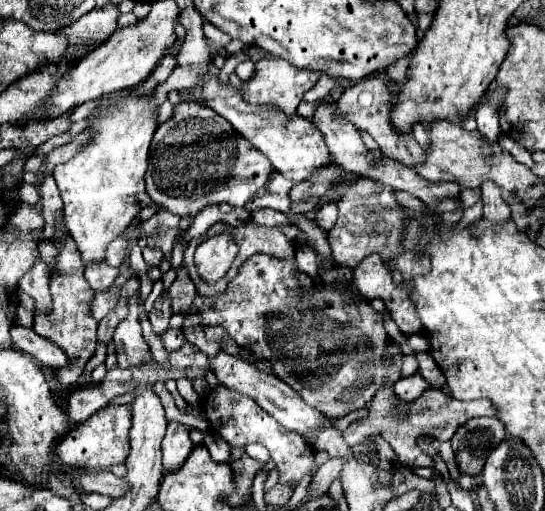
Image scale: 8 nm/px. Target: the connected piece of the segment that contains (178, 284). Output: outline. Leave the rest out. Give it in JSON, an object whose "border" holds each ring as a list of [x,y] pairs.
{"border":[[[178,271],[176,281],[168,287],[168,295],[172,299],[172,313],[182,313],[184,317],[188,317],[190,305],[192,305],[194,297],[196,297],[196,289],[194,289],[194,283],[190,281],[188,273],[180,277],[180,271]]]}

